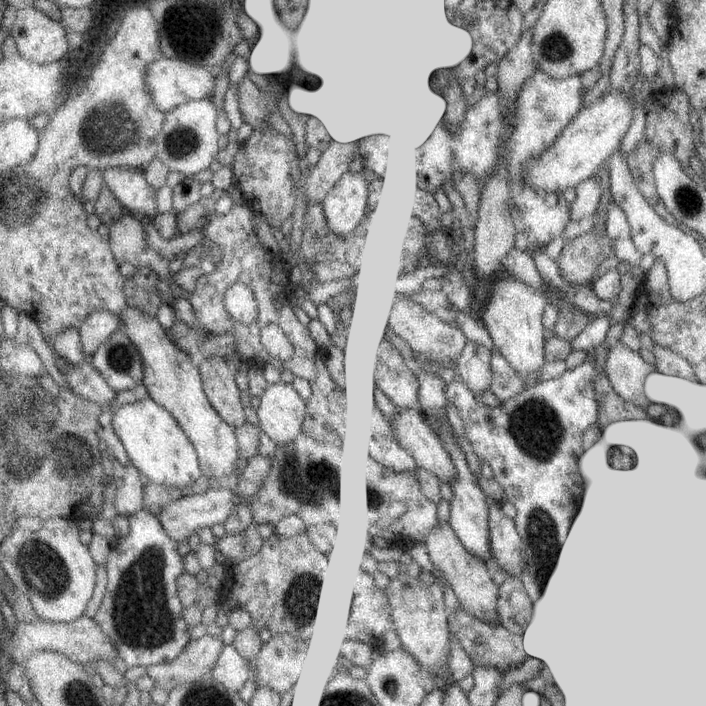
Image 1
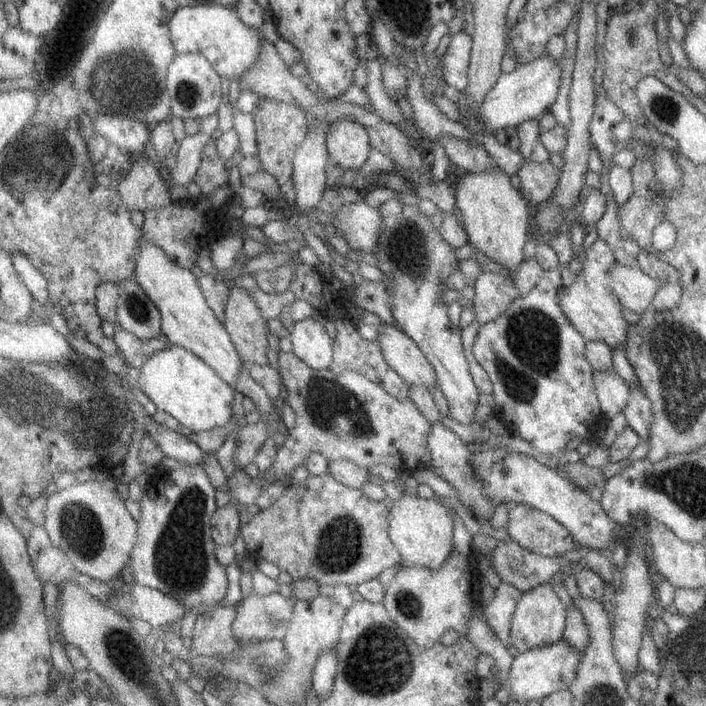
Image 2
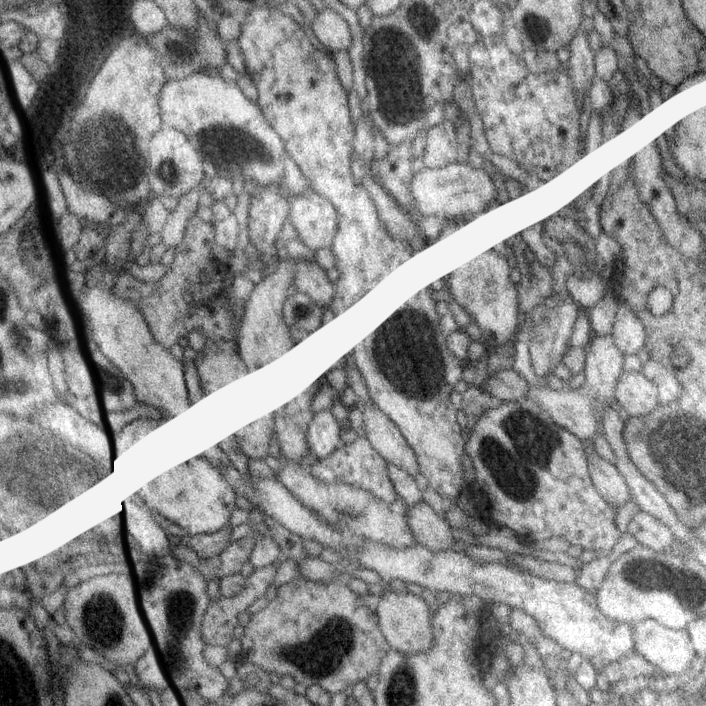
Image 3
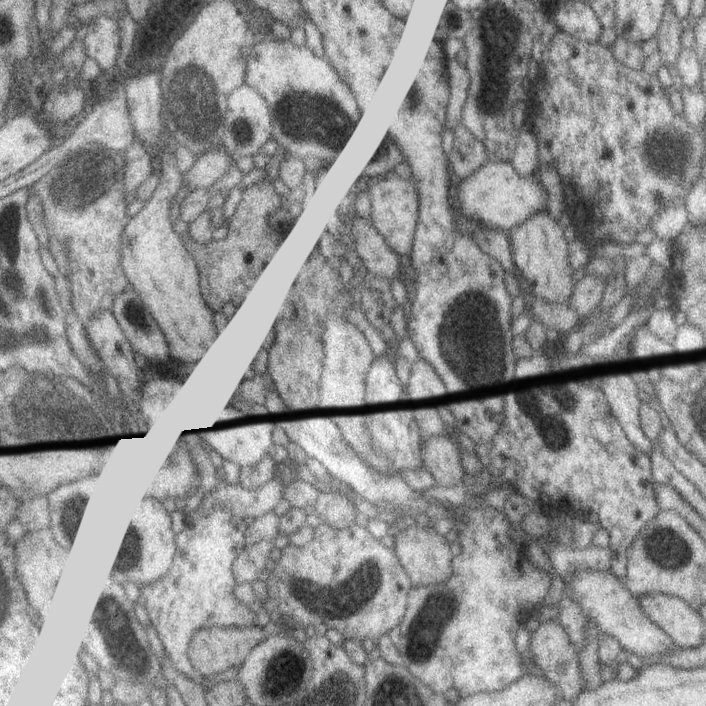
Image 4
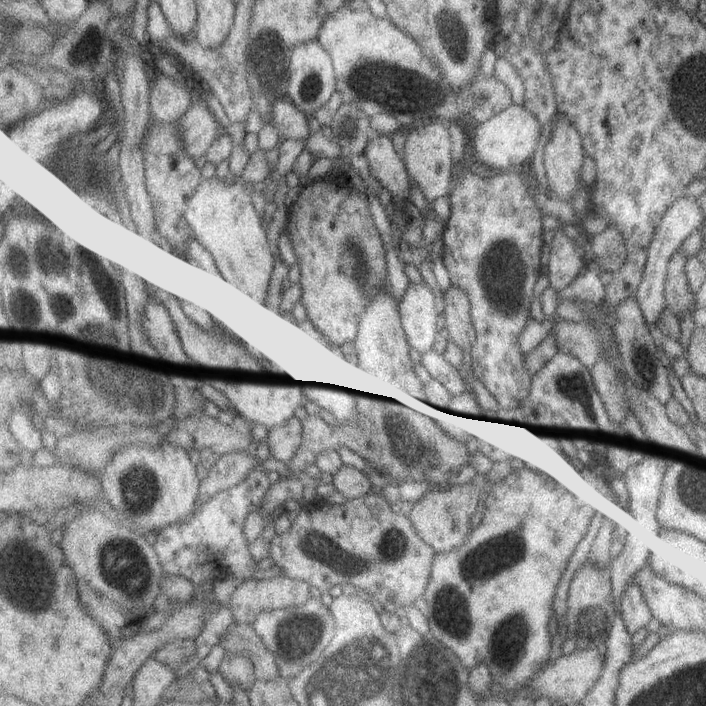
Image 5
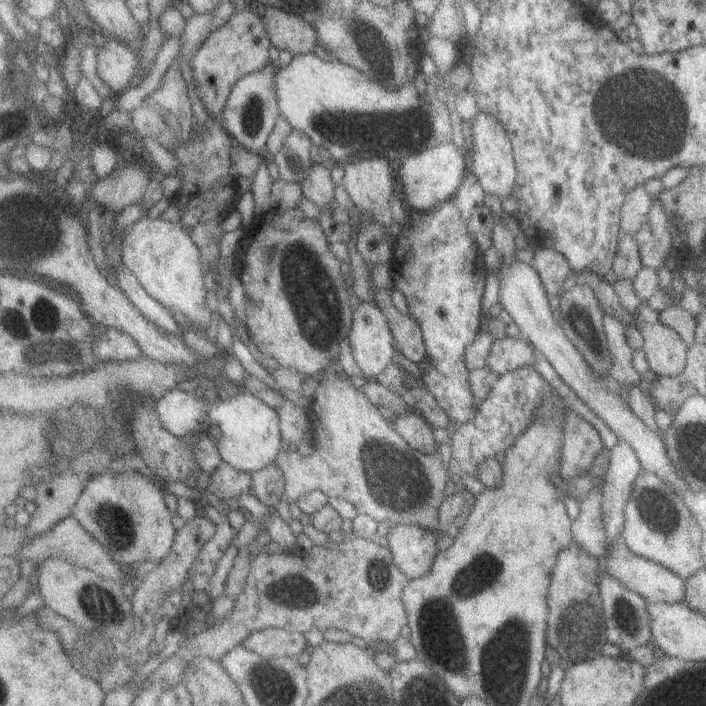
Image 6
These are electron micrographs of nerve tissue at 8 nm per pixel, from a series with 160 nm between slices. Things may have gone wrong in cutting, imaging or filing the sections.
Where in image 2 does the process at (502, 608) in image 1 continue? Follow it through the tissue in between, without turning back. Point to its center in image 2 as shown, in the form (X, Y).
(533, 530)

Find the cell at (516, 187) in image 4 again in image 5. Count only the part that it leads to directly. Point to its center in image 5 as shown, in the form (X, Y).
(509, 139)

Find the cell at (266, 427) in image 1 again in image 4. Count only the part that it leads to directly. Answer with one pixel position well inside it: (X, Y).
(385, 392)

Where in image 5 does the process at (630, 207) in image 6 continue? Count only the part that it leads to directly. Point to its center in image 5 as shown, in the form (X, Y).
(686, 217)

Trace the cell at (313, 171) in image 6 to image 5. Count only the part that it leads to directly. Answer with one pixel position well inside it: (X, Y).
(386, 165)

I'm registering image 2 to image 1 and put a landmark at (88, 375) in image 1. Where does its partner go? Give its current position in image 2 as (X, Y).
(114, 334)

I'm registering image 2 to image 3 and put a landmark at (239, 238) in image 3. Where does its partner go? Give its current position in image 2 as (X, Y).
(261, 158)

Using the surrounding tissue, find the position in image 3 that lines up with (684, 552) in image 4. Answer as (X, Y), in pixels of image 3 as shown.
(656, 569)

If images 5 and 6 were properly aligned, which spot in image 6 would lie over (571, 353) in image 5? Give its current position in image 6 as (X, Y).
(526, 363)

